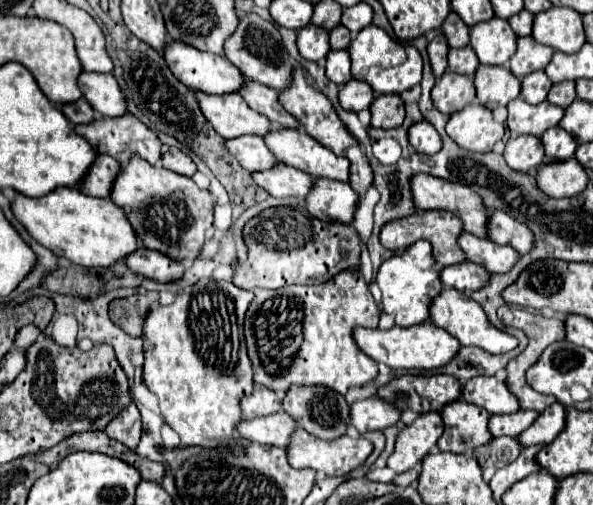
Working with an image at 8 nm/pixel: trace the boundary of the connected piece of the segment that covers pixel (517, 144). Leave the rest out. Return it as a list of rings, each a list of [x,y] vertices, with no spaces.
[[[511,136],[503,156],[509,168],[517,172],[529,172],[543,162],[545,152],[537,136]]]

